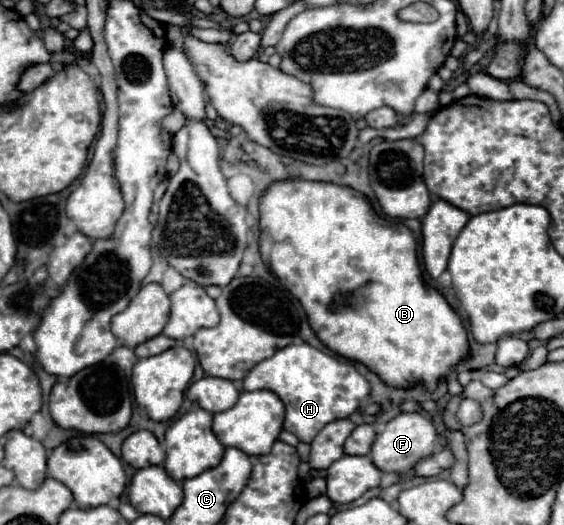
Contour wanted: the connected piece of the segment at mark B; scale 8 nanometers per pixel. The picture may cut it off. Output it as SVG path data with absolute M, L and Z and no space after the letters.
M275 181L275 185L271 185L267 189L267 193L261 199L259 205L261 211L261 257L265 263L269 263L269 269L279 277L279 281L283 283L283 287L301 301L303 311L307 313L309 325L311 329L317 333L317 337L321 339L321 343L325 347L329 347L331 351L351 359L351 361L359 361L365 367L369 367L373 373L377 373L381 377L381 381L389 387L399 387L399 389L411 389L417 383L423 383L425 389L429 393L433 393L439 385L441 379L447 377L447 373L457 367L459 363L463 363L469 357L469 341L467 341L467 333L463 329L461 317L451 309L451 305L445 301L445 297L431 287L429 283L425 283L419 261L417 261L417 243L413 233L403 225L403 223L391 223L383 217L379 217L373 207L367 203L367 199L363 195L355 195L351 187L341 187L341 185L333 185L333 183L313 183L313 181Z

